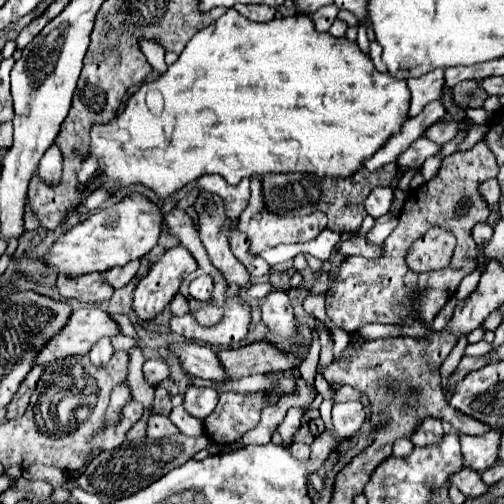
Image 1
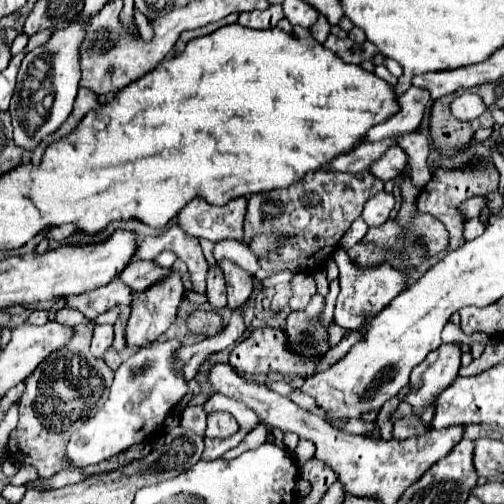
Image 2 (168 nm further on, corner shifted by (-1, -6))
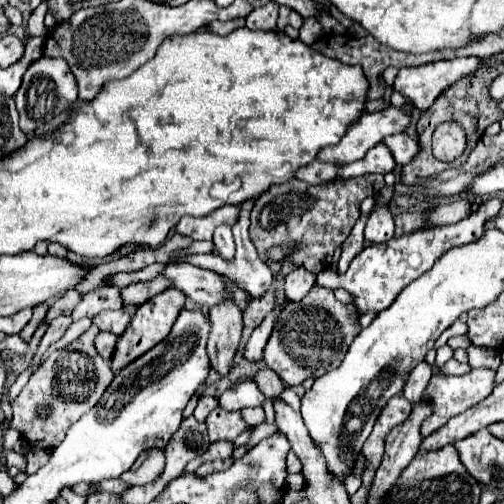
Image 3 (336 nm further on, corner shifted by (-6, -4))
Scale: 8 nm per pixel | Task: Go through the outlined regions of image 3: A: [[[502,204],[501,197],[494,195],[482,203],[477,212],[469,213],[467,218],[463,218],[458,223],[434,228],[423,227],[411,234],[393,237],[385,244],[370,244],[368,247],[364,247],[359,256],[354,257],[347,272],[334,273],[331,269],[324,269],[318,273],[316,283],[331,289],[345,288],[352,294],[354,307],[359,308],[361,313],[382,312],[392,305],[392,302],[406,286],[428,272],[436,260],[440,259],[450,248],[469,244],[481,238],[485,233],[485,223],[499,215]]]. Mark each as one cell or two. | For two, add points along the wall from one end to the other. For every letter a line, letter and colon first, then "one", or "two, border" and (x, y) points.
A: one

